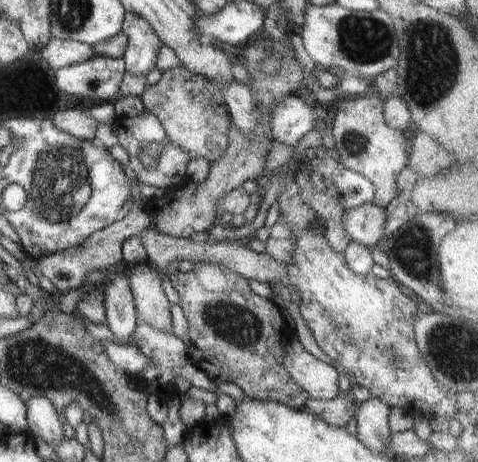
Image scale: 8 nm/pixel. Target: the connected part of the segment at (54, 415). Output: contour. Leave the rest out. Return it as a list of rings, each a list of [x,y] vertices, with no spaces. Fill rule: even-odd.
[[[34,396],[25,403],[27,408],[27,427],[34,438],[40,438],[51,446],[65,439],[62,421],[50,400],[42,396]]]

